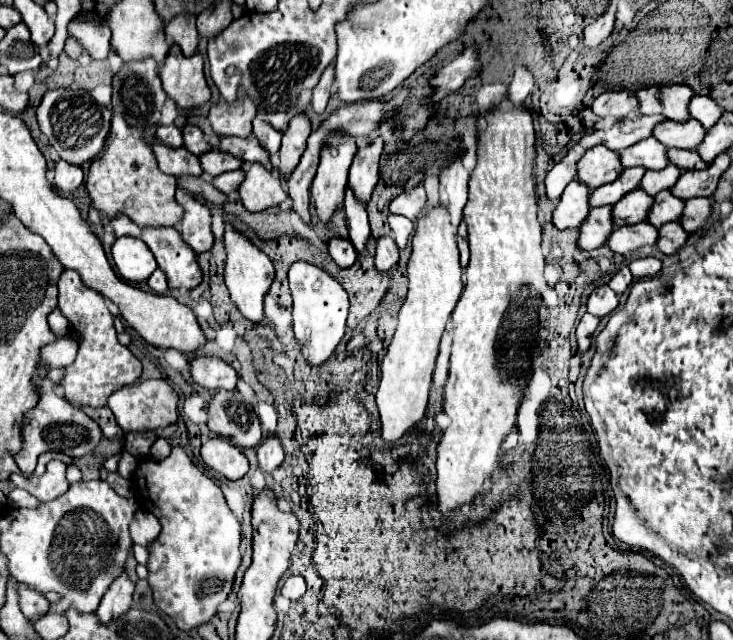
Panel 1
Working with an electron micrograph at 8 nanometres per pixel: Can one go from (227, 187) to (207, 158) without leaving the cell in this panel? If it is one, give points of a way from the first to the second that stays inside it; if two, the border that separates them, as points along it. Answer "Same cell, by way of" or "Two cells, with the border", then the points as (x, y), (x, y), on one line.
Two cells, with the border (210, 179), (219, 177), (222, 173), (236, 171), (236, 169), (241, 169), (244, 167)

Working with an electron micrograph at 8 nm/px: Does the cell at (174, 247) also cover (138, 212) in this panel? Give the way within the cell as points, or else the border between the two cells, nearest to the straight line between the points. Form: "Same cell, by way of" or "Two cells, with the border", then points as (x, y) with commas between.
Two cells, with the border (110, 220), (120, 215), (126, 215), (126, 217), (129, 217), (141, 228), (157, 226), (177, 228)

